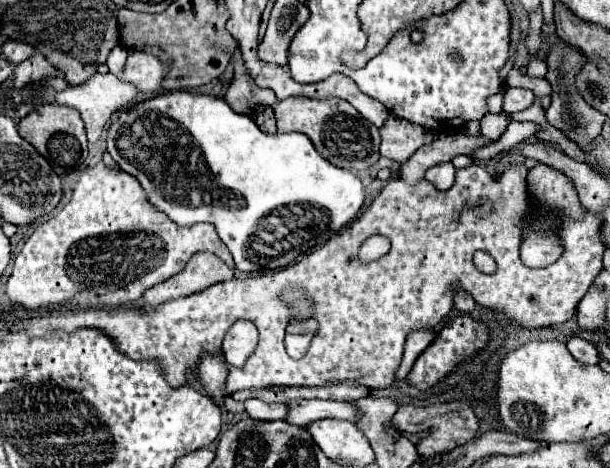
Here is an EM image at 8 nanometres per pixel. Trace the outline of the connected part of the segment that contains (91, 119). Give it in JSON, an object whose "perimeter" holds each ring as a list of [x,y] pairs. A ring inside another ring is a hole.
{"perimeter":[[[94,74],[88,82],[80,84],[80,86],[66,86],[66,90],[56,92],[56,104],[64,104],[70,108],[76,108],[82,114],[82,120],[86,124],[86,132],[88,132],[88,142],[96,142],[104,130],[104,124],[110,120],[110,116],[114,112],[118,112],[120,108],[124,110],[134,98],[136,98],[138,90],[136,86],[128,84],[128,82],[120,82],[118,76],[114,74]]]}

